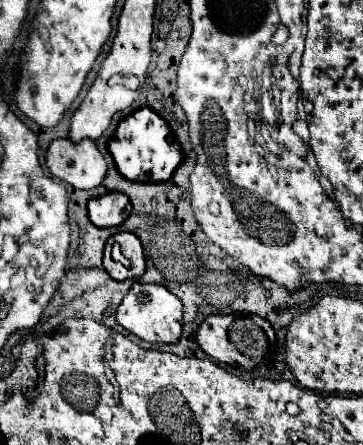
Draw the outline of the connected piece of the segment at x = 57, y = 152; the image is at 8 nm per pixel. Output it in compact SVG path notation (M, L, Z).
M70 138L54 140L46 154L46 166L52 176L78 190L98 188L106 178L106 160L96 142L88 138L80 144Z

